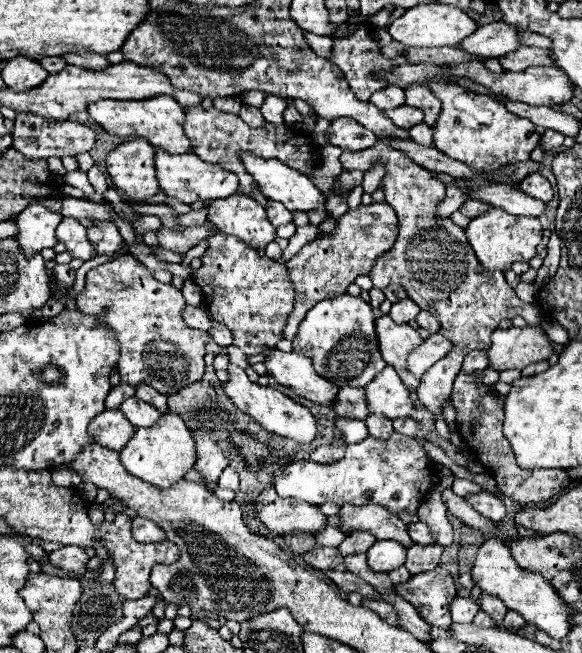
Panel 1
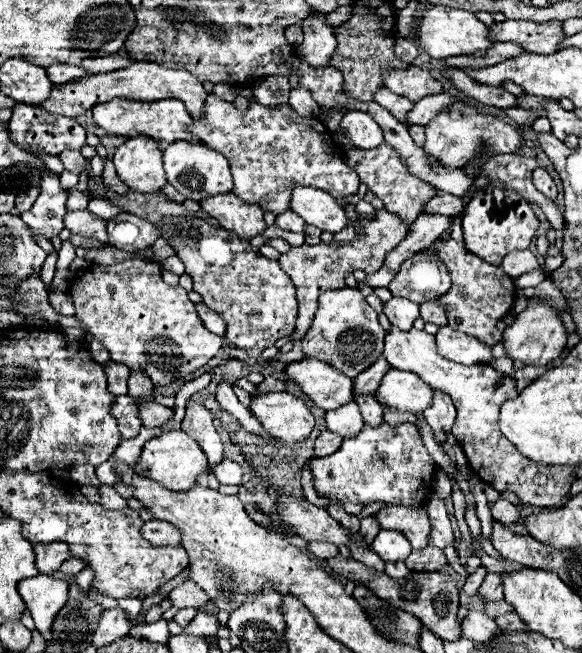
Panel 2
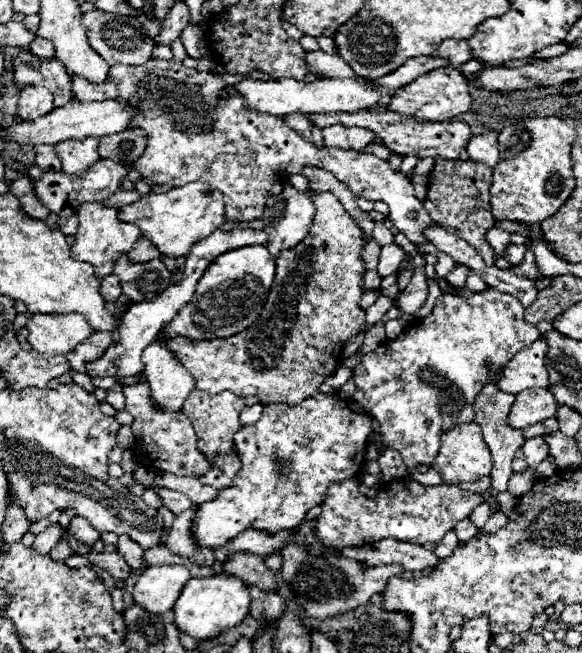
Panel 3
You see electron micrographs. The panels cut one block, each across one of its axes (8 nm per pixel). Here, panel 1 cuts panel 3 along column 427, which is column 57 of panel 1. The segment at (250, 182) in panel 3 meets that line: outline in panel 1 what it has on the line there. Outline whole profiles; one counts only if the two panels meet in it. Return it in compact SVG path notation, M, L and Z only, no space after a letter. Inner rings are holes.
M30 204L16 216L18 234L16 240L26 256L40 252L42 248L54 248L56 240L56 224L60 224L62 214L52 212L42 204Z

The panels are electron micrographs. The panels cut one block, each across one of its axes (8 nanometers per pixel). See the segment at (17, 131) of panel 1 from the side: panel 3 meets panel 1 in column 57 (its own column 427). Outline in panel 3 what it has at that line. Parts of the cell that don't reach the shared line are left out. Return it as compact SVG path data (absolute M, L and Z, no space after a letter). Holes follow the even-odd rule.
M382 110L382 112L336 112L336 114L308 114L308 118L320 126L326 128L330 124L346 124L346 126L358 126L358 128L370 128L372 132L376 132L376 136L382 140L382 144L396 152L396 154L404 154L404 156L418 156L418 158L444 158L444 160L458 160L460 152L466 150L472 132L470 126L466 122L456 122L456 120L446 120L442 124L434 124L428 120L414 120L410 116L402 116L400 112L390 112L390 110Z

